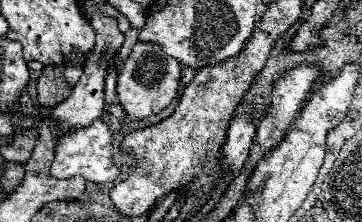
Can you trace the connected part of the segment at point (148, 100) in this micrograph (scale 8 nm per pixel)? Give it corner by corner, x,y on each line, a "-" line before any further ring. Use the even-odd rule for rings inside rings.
137,41
133,45
131,55
121,65
121,71
117,75
119,105
133,121
147,119
163,111
177,97
179,79
181,79
181,65
177,63
177,59
169,59
165,53
161,53
159,45
153,45
153,43
147,45

